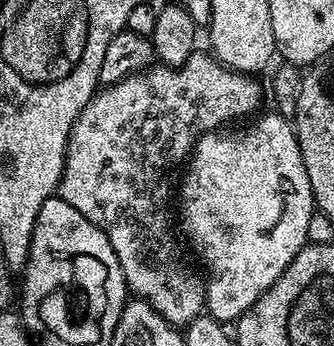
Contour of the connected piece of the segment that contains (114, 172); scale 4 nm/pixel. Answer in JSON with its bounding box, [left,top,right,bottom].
[58,52,266,326]

